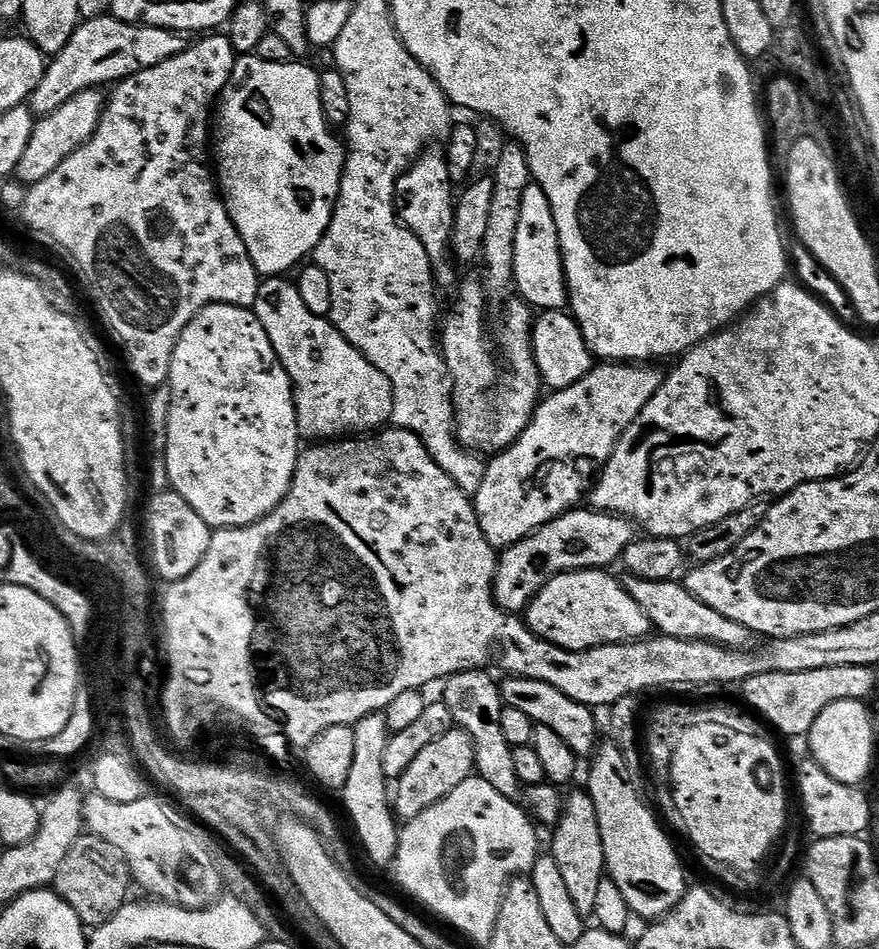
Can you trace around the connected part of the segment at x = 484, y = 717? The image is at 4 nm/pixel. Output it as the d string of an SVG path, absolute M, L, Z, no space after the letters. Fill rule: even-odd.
M472 668L468 672L455 672L453 676L443 681L444 696L442 702L450 706L450 714L455 727L460 728L474 742L474 758L476 759L475 775L481 776L498 794L516 800L521 795L522 785L516 777L514 754L510 742L506 742L506 734L502 734L500 719L506 707L504 699L500 697L498 680L488 673L488 670Z

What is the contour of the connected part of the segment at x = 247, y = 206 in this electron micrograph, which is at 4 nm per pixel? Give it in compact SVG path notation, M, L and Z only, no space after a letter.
M244 54L237 59L234 70L226 82L220 99L214 109L214 172L218 177L218 191L228 206L228 213L238 230L242 234L242 242L246 242L246 250L250 254L250 262L254 262L256 271L264 278L280 278L292 267L303 265L315 253L320 239L326 234L330 226L332 211L336 209L336 199L340 193L340 183L344 173L345 145L335 136L328 119L323 114L322 102L319 101L319 80L321 73L307 68L304 62L266 62L255 54Z

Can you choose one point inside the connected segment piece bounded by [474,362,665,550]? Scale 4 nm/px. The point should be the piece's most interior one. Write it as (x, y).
(550, 467)

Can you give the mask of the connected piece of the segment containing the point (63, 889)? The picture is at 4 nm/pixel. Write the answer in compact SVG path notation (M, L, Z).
M82 834L71 846L62 864L58 866L54 890L72 907L74 914L78 914L85 929L91 930L102 926L102 922L110 919L122 905L129 903L128 887L133 887L133 884L132 871L128 869L128 861L124 859L124 855L117 848L110 846L110 842L106 842L102 838L91 834Z

